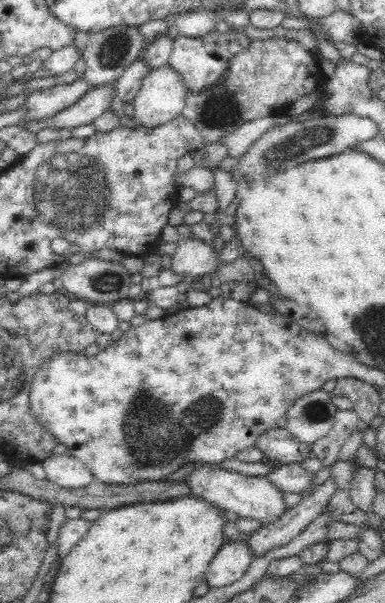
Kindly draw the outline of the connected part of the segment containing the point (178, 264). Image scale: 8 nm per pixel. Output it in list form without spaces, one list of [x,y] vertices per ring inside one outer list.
[[[183,239],[172,254],[170,270],[183,277],[203,277],[205,274],[216,274],[222,263],[213,247],[197,239]]]

